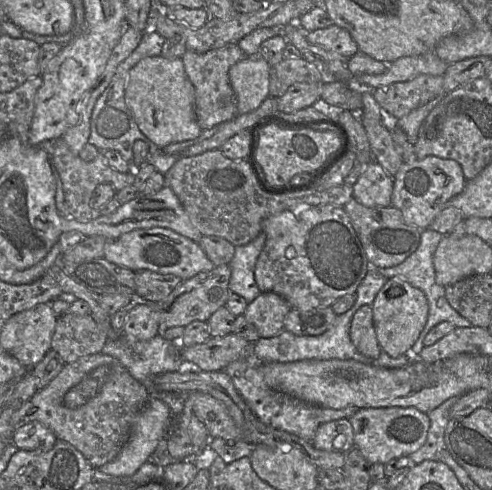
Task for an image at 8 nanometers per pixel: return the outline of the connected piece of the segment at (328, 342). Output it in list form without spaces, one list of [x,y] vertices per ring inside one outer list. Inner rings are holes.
[[[350,308],[347,312],[337,315],[332,326],[323,334],[318,336],[298,336],[286,330],[271,338],[261,338],[251,346],[251,353],[261,363],[287,363],[301,360],[355,360],[363,364],[373,364],[384,368],[400,368],[413,359],[413,355],[405,354],[397,358],[390,357],[381,350],[378,358],[371,359],[361,354],[353,345],[349,335],[352,318],[358,308]]]

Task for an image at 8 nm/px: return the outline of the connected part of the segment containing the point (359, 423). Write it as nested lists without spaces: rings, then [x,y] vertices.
[[[360,408],[348,419],[354,432],[354,448],[358,449],[370,464],[386,464],[392,459],[406,459],[417,451],[426,441],[430,419],[427,413],[416,408]]]

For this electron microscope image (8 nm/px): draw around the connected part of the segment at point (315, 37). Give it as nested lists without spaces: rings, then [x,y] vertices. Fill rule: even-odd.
[[[334,23],[323,29],[313,31],[306,31],[304,29],[304,34],[310,43],[338,53],[346,58],[351,58],[359,51],[358,45],[350,33]]]

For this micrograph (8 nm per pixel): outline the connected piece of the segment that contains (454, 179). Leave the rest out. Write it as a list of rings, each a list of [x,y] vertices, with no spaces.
[[[433,155],[406,160],[393,177],[392,206],[400,210],[408,225],[423,230],[430,226],[453,197],[463,191],[466,182],[461,165],[455,160]]]

